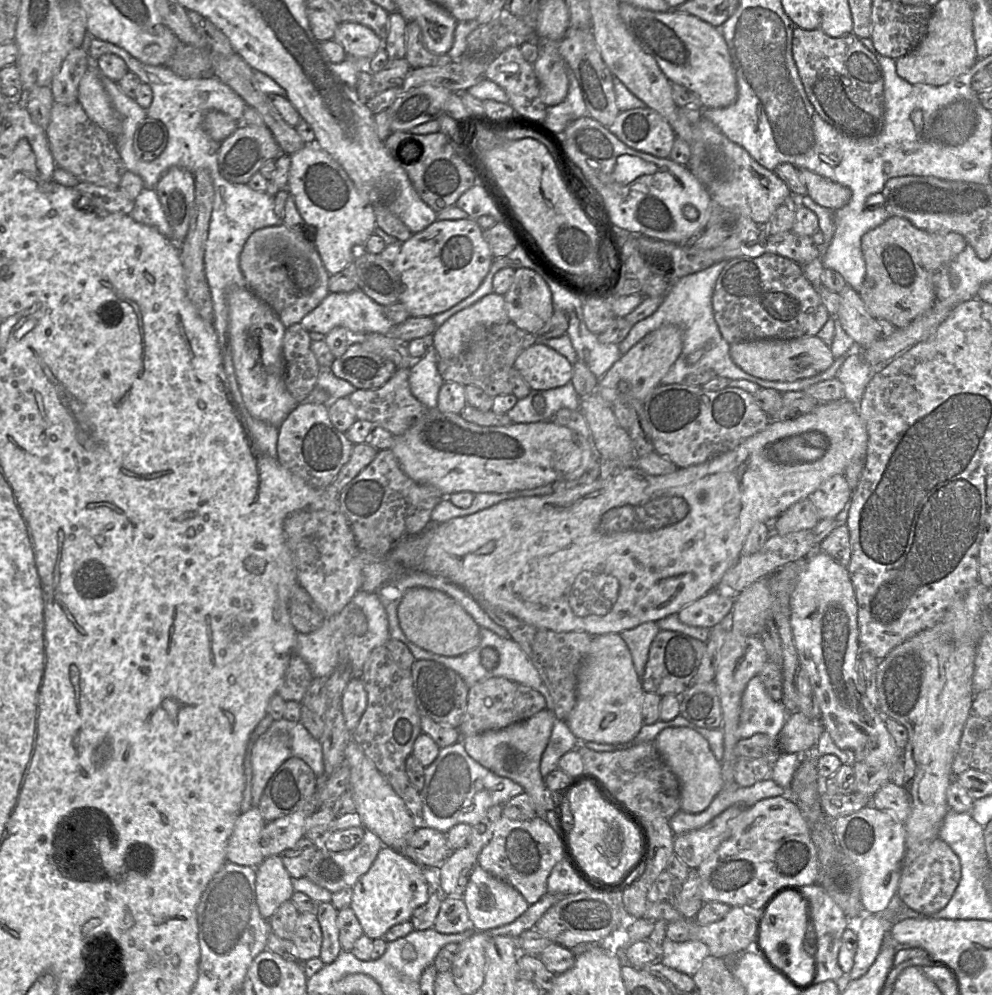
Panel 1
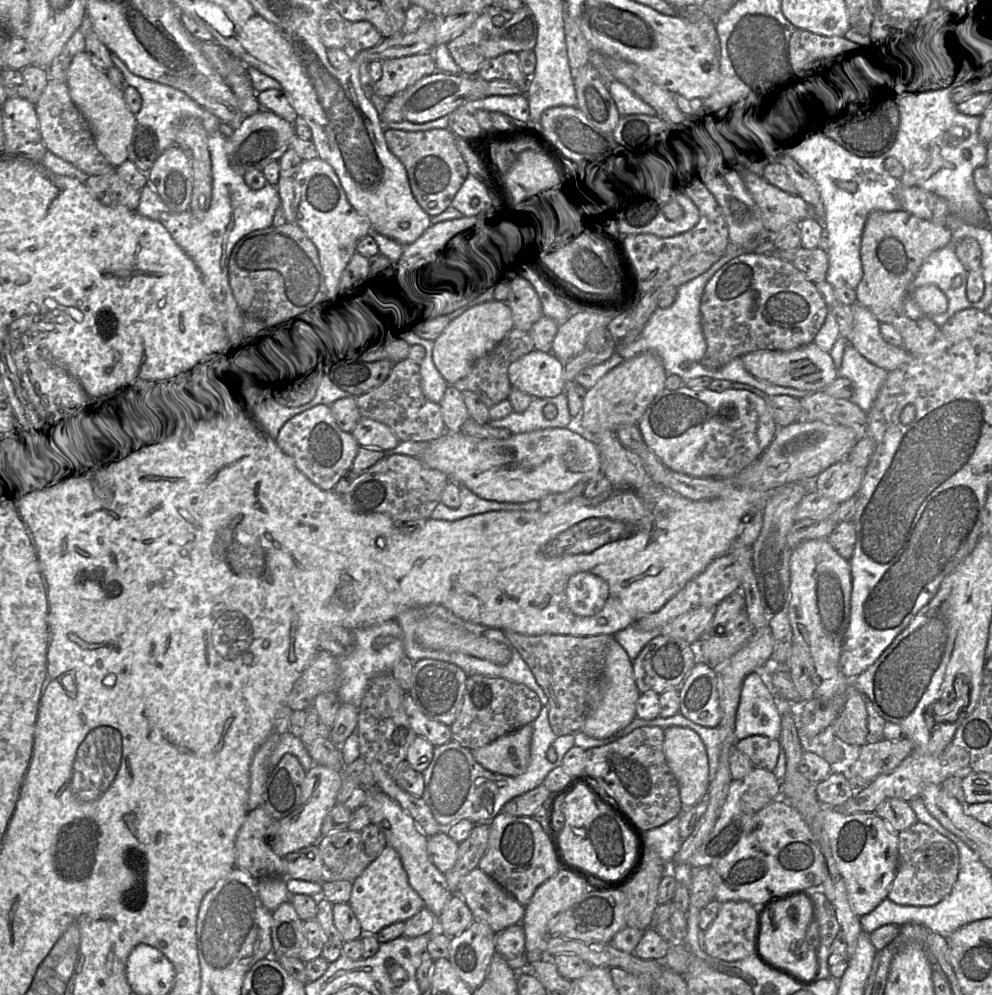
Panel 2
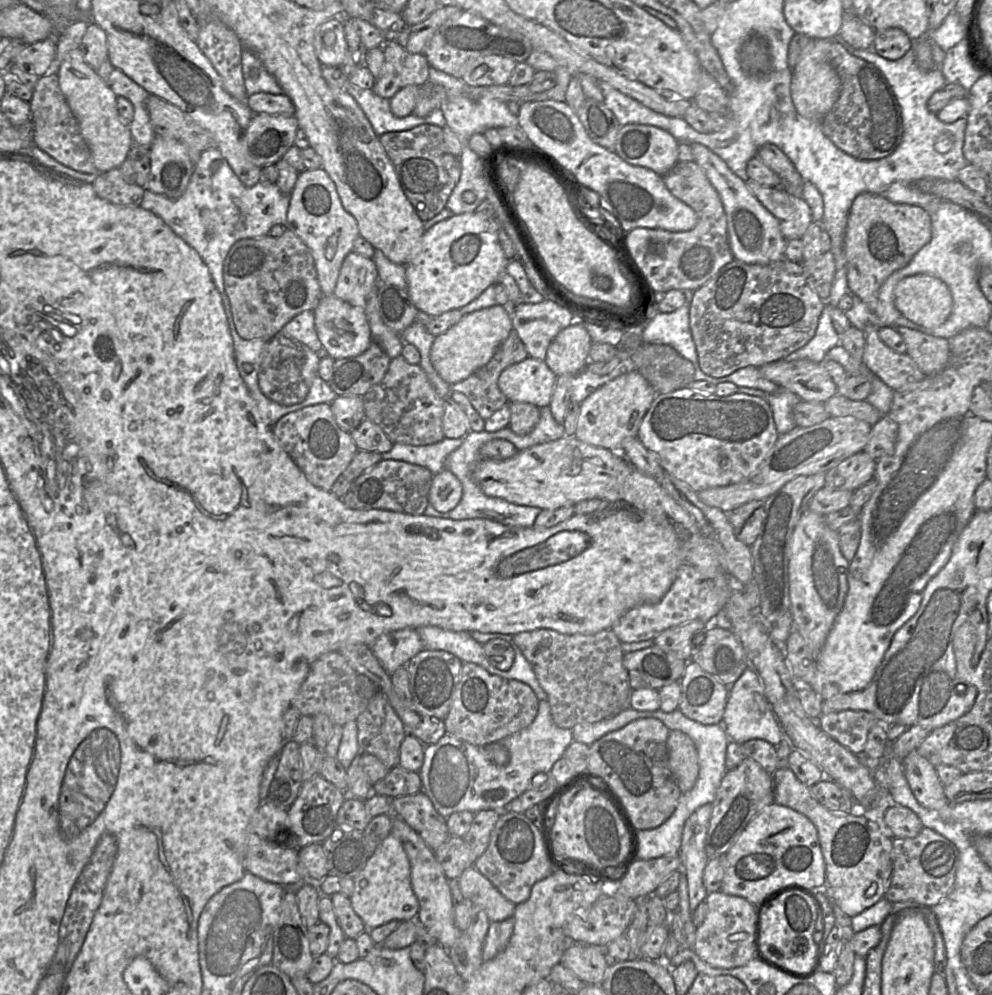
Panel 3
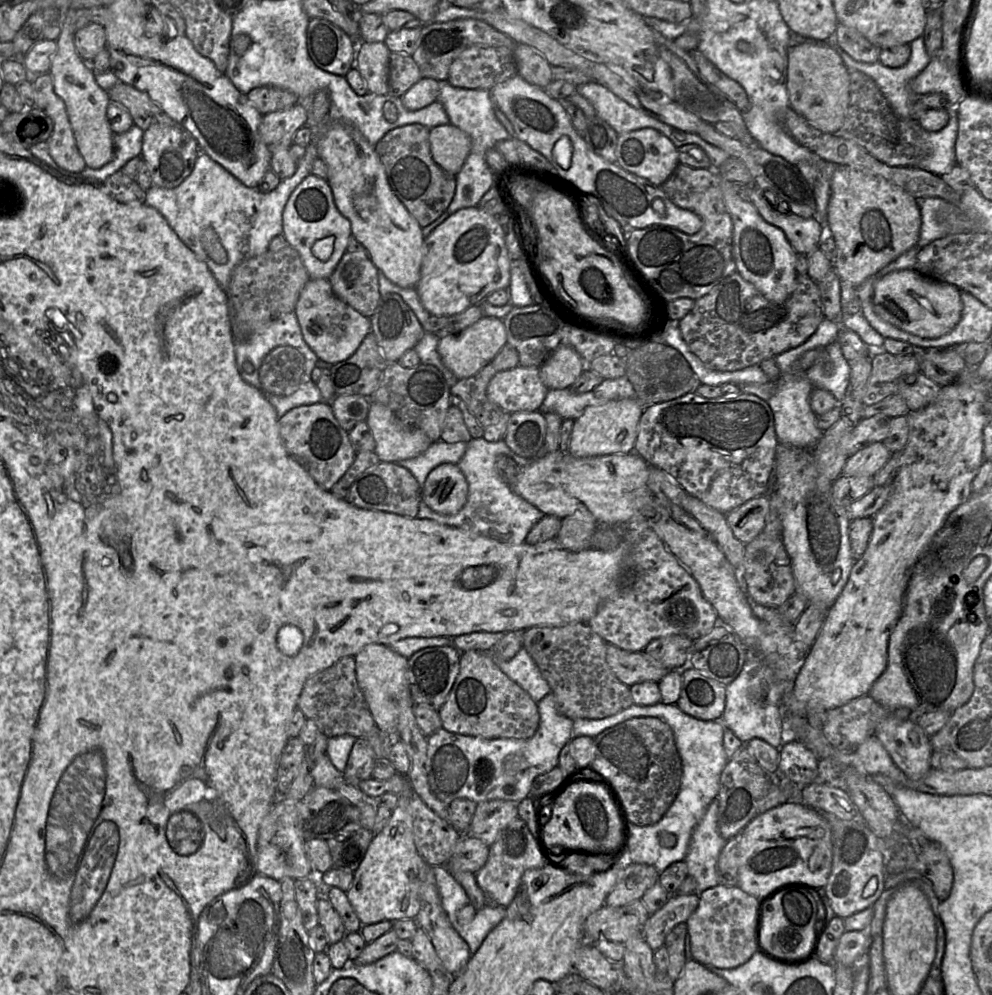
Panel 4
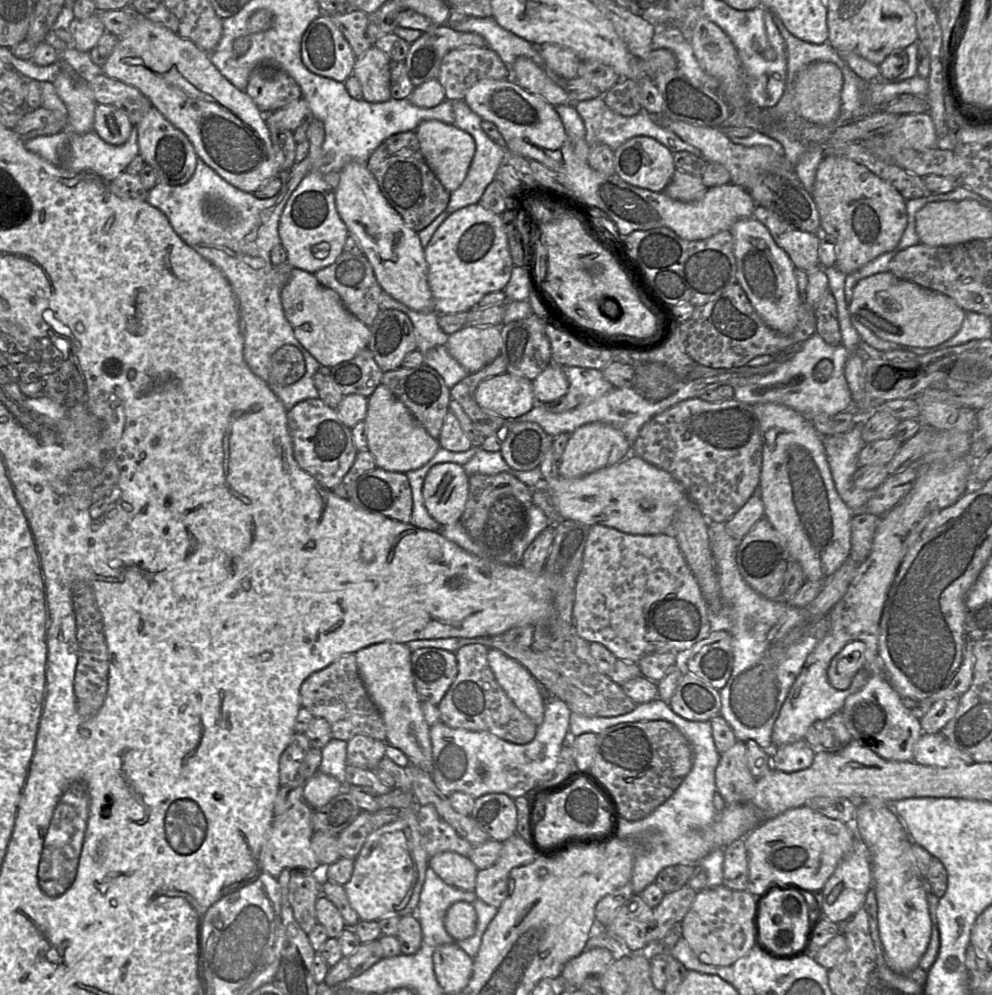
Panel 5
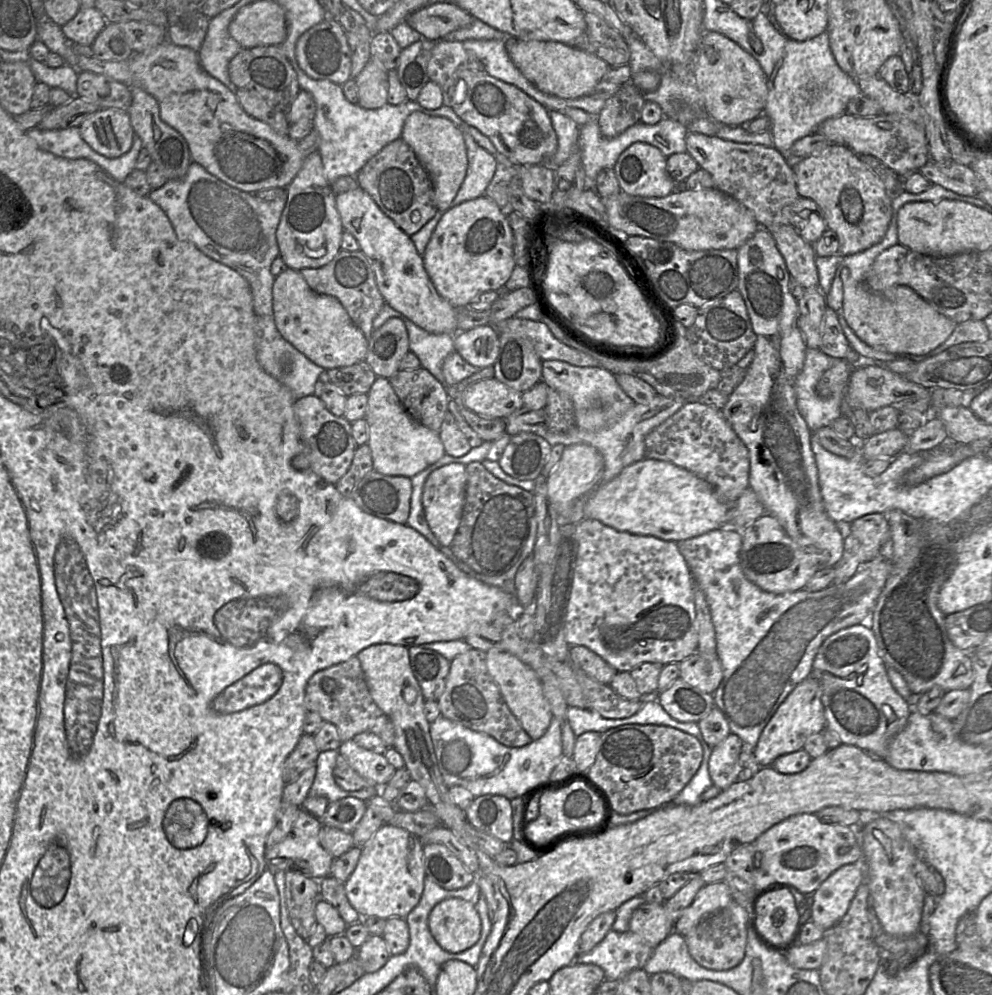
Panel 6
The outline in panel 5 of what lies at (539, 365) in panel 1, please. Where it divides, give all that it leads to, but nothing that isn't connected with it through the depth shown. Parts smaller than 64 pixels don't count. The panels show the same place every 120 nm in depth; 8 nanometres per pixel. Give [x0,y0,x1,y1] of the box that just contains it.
[474,372,537,420]

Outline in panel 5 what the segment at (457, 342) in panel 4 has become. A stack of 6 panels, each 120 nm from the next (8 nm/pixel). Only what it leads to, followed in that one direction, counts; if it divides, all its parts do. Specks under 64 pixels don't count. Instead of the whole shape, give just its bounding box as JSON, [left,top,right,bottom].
[446,326,501,373]

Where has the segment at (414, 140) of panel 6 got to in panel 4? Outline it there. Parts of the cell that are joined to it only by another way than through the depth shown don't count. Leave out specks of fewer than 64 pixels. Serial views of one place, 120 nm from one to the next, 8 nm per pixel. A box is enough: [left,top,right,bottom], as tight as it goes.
[429,124,472,176]

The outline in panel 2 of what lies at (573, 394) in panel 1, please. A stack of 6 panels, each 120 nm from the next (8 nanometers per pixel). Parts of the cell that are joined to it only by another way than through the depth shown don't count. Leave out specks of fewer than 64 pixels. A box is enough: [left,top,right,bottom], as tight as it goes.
[488,392,573,434]

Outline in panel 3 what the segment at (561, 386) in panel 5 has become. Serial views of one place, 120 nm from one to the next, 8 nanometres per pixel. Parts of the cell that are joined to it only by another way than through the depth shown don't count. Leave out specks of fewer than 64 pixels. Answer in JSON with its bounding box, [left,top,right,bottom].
[544,321,592,375]

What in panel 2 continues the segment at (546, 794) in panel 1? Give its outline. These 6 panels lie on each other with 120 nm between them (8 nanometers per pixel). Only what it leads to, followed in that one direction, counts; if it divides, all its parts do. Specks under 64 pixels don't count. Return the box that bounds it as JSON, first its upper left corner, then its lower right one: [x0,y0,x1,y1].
[472,724,532,775]

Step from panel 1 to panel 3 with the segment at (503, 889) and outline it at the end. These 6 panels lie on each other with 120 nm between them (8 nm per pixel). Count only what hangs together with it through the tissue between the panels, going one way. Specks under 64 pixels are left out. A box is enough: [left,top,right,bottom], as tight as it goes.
[458,866,516,922]

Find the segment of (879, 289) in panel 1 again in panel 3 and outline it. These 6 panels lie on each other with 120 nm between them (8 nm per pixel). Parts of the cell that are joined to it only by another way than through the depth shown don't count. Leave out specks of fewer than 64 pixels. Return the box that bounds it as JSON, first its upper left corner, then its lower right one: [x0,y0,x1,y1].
[844,192,950,376]

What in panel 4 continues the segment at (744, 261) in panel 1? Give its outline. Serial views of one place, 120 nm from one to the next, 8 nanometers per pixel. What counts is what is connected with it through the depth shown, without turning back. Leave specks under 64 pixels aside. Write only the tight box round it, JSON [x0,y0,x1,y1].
[679,271,823,372]

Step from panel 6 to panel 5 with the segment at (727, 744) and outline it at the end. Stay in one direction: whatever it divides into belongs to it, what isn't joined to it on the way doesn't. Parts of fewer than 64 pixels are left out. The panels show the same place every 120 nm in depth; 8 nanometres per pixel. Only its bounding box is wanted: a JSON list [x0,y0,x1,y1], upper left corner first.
[715,742,757,805]

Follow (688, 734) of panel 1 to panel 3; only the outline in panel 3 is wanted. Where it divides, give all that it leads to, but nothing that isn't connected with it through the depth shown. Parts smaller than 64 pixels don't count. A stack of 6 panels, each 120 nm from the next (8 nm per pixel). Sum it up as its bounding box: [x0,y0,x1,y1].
[667,730,699,793]

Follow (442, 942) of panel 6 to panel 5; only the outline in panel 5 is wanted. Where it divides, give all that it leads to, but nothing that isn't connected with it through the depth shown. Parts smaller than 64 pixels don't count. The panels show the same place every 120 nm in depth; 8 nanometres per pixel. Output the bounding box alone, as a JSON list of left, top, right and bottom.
[444,901,477,941]

